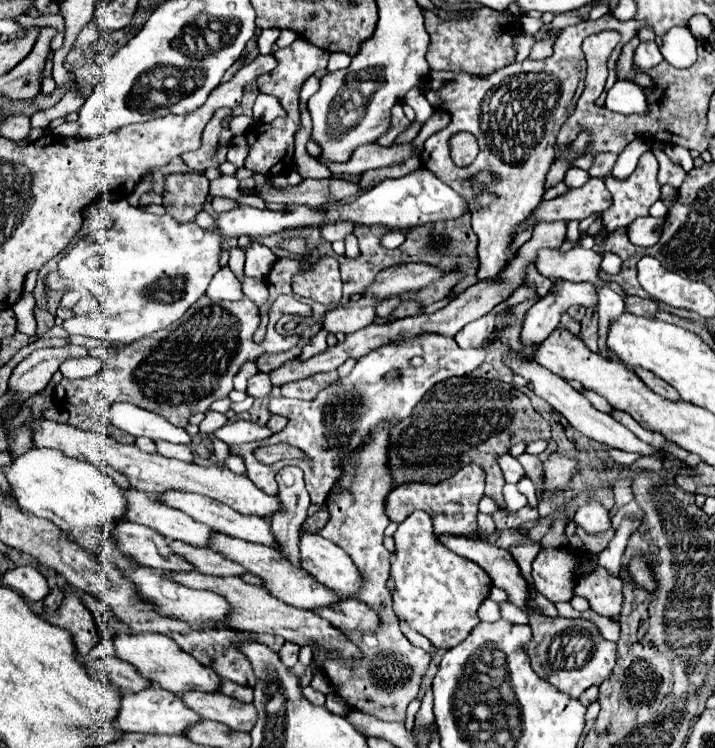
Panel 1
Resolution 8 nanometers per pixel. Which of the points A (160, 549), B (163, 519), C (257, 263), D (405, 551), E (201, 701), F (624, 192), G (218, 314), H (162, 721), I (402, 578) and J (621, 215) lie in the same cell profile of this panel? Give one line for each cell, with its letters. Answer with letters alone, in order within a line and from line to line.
A
B
C
D I
E
F J
G
H

